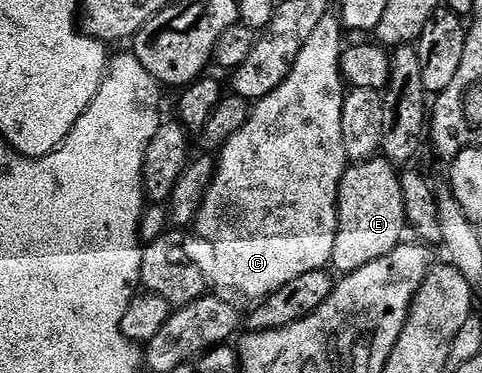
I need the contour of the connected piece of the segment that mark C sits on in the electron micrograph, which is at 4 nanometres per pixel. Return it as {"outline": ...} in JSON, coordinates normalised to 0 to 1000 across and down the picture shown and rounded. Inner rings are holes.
{"outline":[[[680,43],[670,48],[666,64],[658,64],[658,75],[649,75],[641,107],[633,107],[633,129],[624,129],[624,139],[616,150],[595,212],[573,241],[558,247],[558,257],[535,265],[519,287],[508,332],[465,386],[461,402],[452,405],[444,469],[421,517],[421,534],[400,598],[400,617],[413,638],[400,638],[390,654],[388,646],[384,654],[390,686],[386,694],[419,727],[432,769],[448,791],[483,799],[490,796],[488,788],[498,788],[504,799],[544,804],[556,799],[566,783],[581,777],[591,761],[600,761],[600,751],[616,751],[616,740],[633,740],[633,729],[672,721],[687,702],[695,635],[699,633],[699,601],[703,598],[703,507],[707,504],[712,464],[724,442],[724,416],[716,397],[712,335],[707,332],[716,223],[710,198],[703,193],[703,166],[712,155],[716,131],[712,99],[716,99],[716,83],[712,62],[703,56],[701,46]]]}

